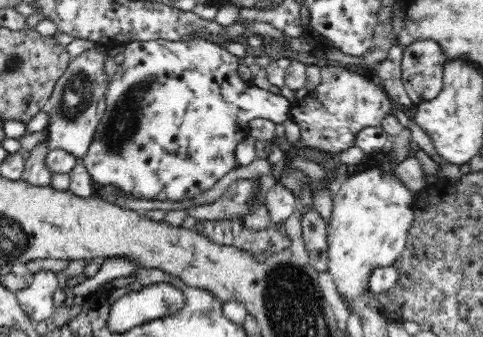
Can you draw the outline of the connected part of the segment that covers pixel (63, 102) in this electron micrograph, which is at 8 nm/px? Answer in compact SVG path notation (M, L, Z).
M91 49L69 62L44 106L48 113L46 130L51 150L61 149L78 159L85 156L105 110L104 98L109 83L103 67L103 53Z

